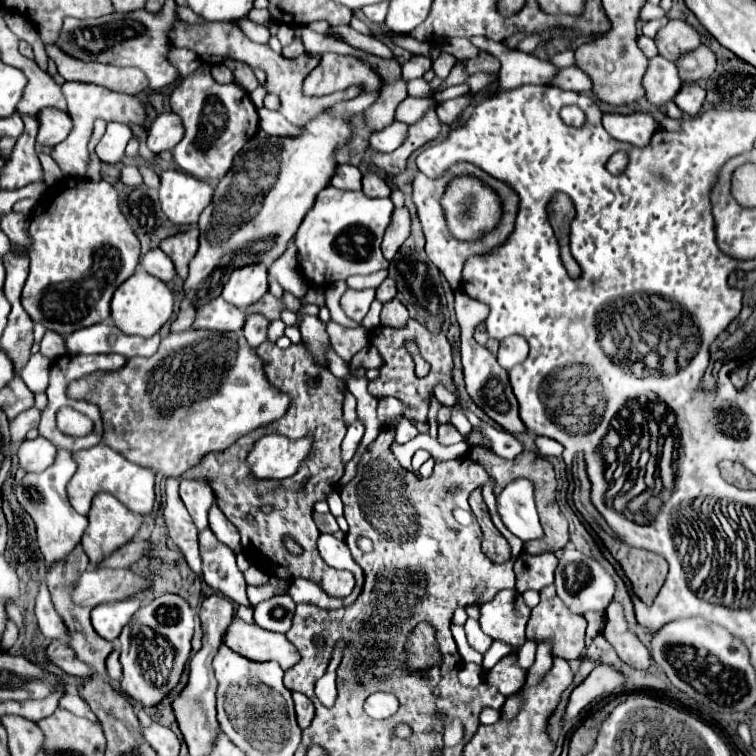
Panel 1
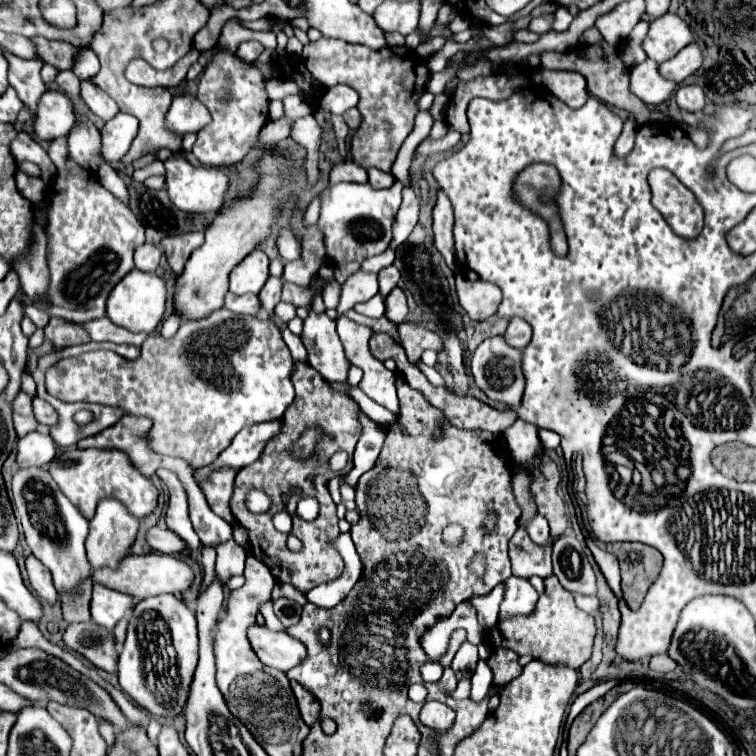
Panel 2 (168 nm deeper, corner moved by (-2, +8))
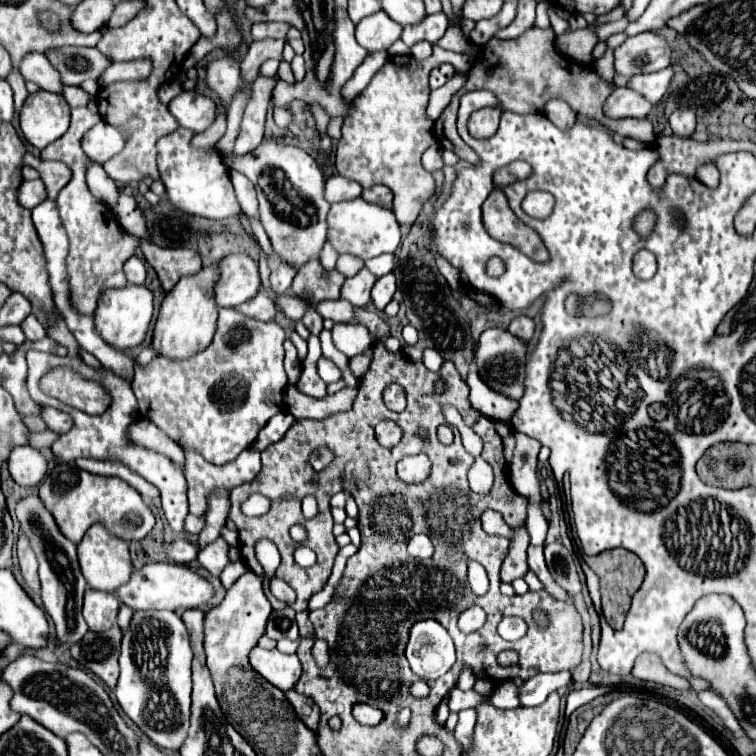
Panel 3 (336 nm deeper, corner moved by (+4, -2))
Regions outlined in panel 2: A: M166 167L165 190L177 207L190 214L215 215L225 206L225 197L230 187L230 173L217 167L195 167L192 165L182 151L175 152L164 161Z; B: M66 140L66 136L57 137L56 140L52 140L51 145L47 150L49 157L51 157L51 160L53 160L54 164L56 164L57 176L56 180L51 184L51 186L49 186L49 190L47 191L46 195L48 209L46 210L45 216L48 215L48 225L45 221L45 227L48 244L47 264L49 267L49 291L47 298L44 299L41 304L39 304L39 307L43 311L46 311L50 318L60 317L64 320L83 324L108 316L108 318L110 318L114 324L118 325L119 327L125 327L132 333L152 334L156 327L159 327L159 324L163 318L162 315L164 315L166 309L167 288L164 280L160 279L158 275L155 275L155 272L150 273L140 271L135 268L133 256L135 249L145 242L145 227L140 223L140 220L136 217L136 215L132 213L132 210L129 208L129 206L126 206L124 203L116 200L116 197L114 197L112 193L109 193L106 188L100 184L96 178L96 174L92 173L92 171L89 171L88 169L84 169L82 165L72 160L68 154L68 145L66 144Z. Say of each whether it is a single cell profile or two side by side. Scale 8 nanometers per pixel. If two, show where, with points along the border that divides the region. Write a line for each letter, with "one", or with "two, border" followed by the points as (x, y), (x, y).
A: one
B: two, border (134, 268), (107, 295), (105, 315)

